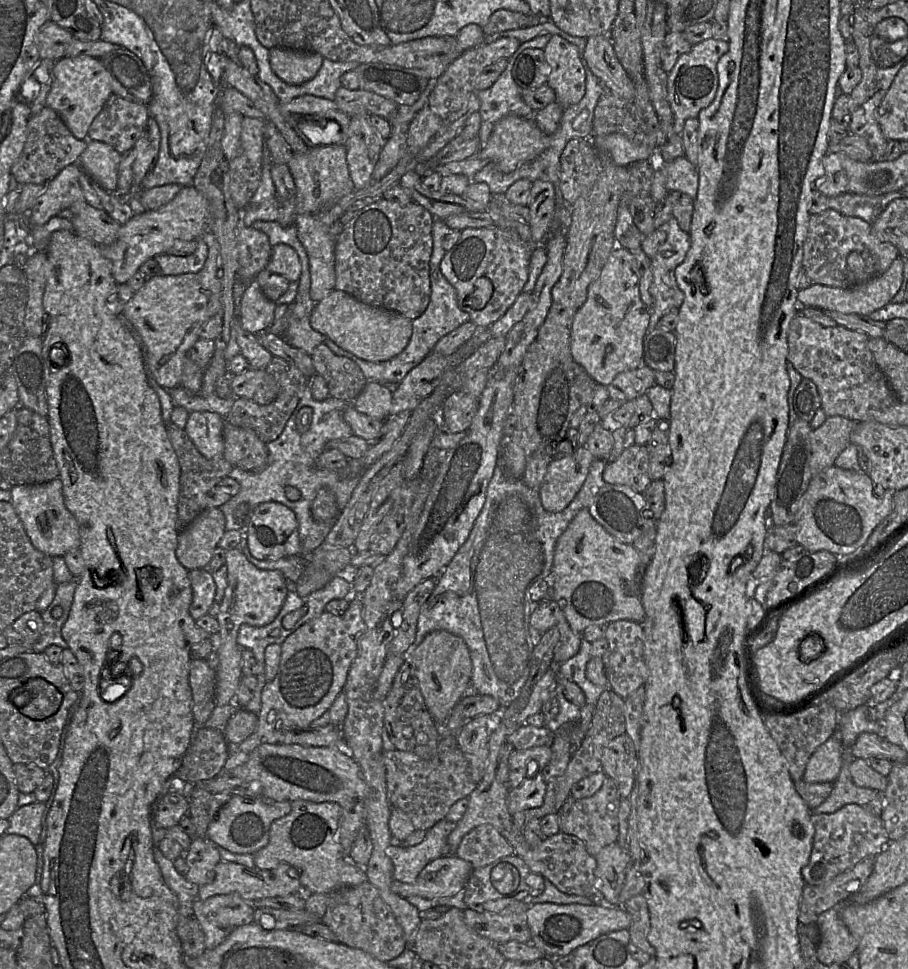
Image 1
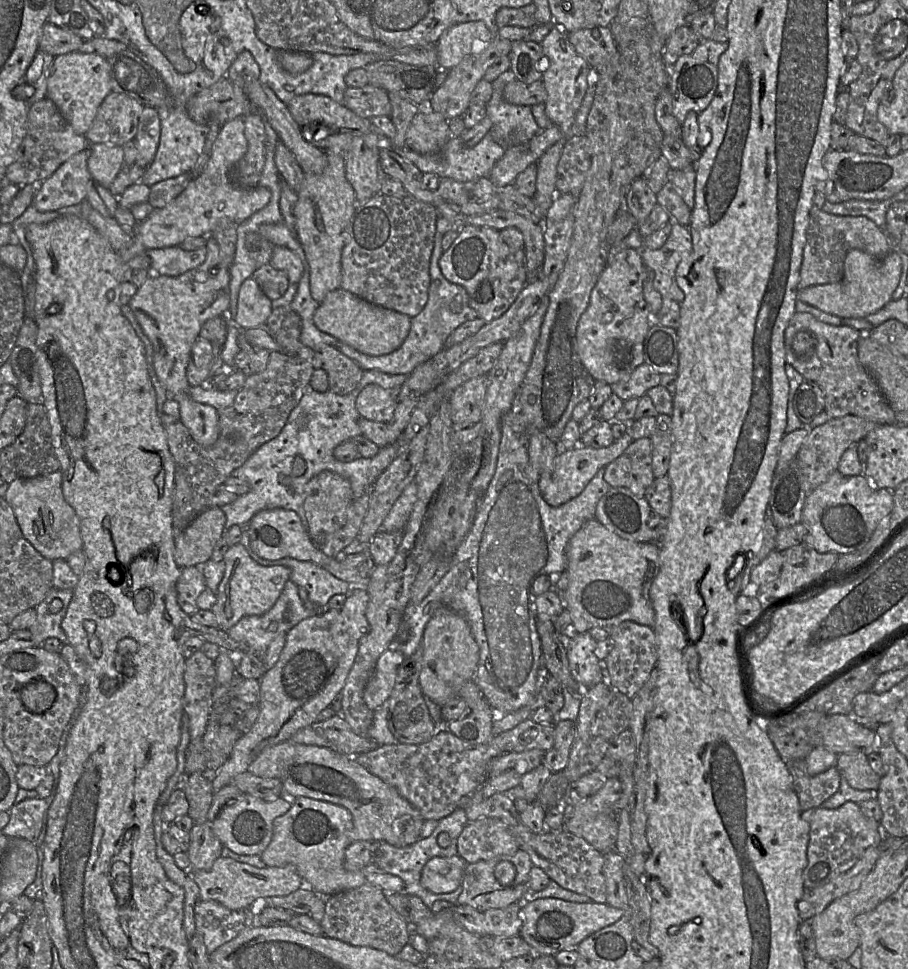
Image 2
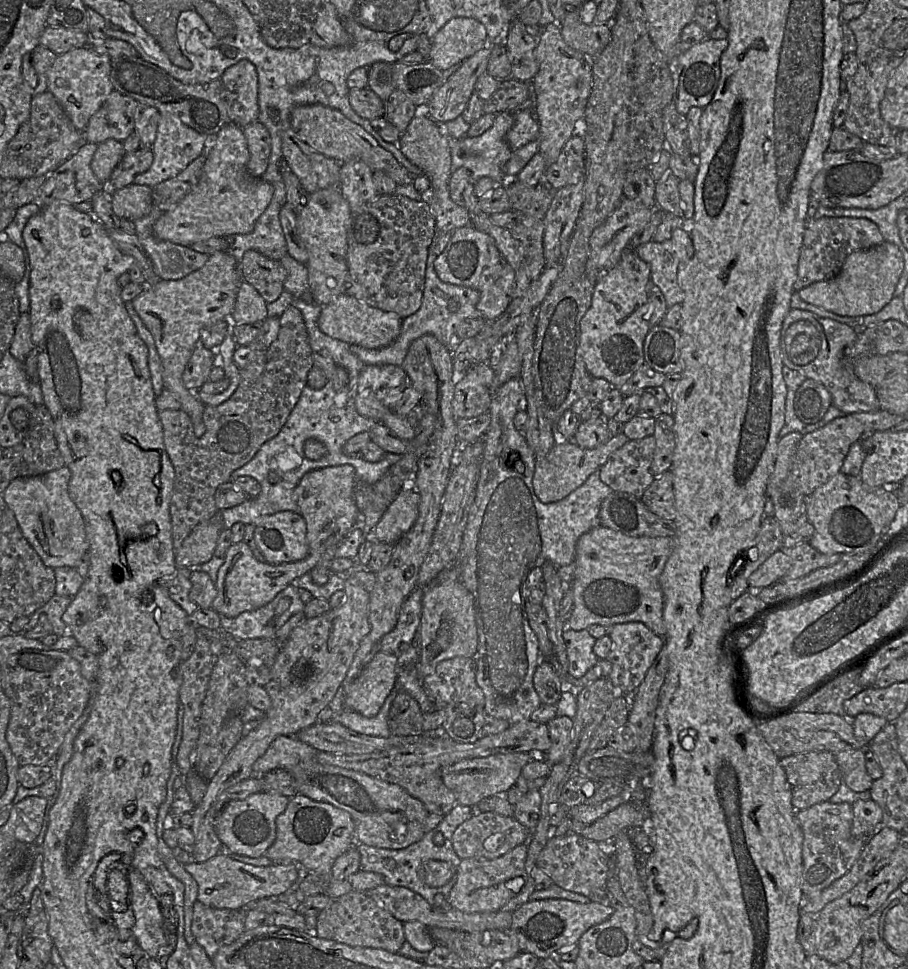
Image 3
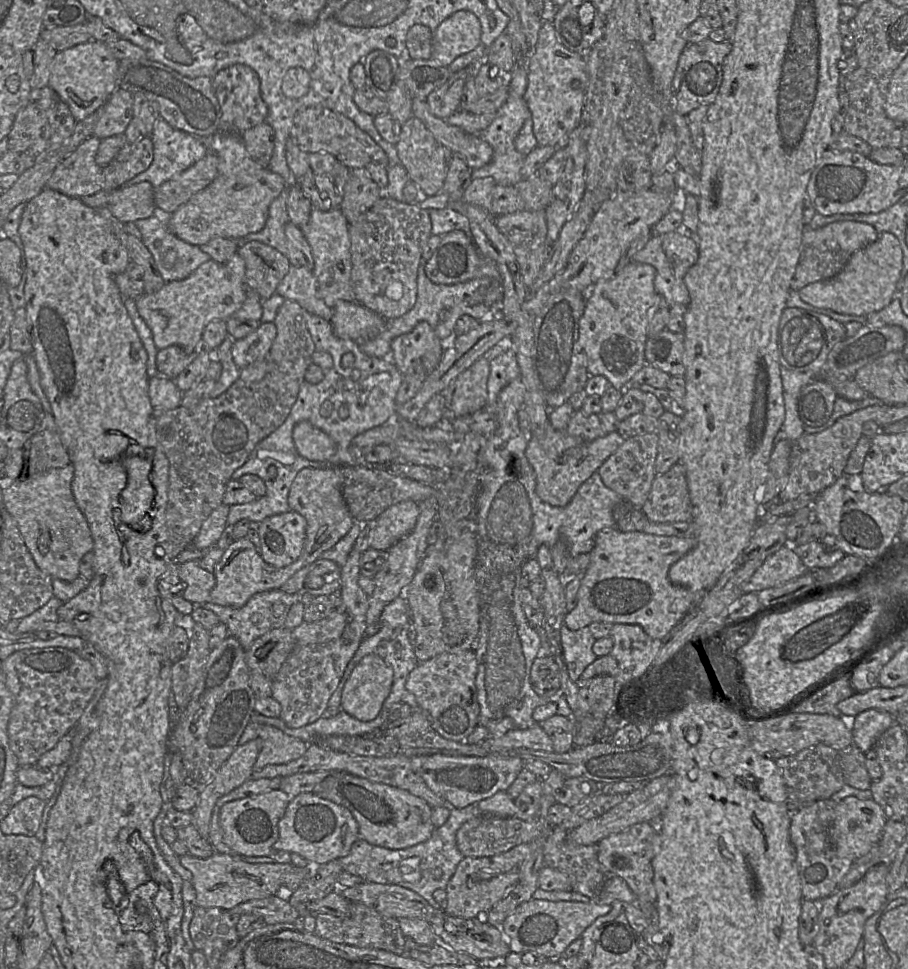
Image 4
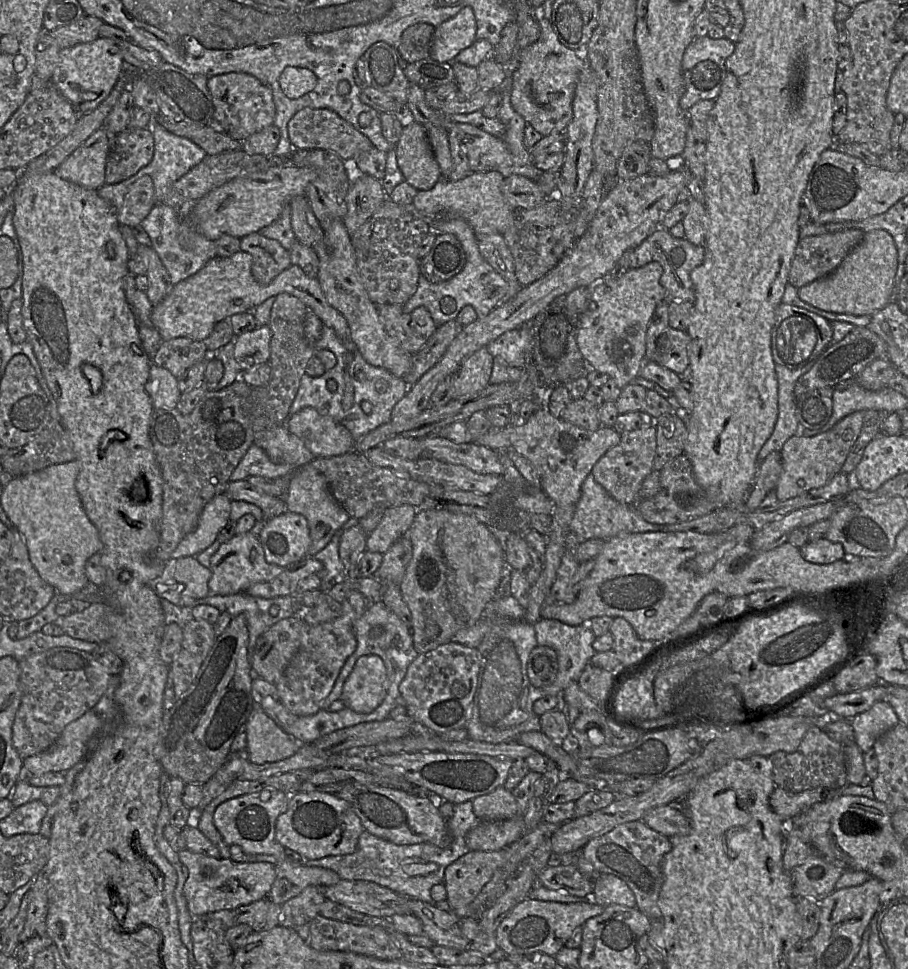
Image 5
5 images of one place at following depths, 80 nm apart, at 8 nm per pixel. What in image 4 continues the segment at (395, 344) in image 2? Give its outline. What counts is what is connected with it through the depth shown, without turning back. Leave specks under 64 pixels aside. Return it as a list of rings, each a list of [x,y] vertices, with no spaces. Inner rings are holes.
[[[341,301],[334,306],[330,323],[337,336],[361,342],[377,337],[386,319],[356,301]]]

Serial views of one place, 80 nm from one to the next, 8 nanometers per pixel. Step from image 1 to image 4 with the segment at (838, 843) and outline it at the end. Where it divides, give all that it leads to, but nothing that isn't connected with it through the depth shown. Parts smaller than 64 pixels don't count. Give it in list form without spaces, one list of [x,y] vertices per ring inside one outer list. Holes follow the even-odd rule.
[[[831,798],[817,800],[800,807],[791,815],[790,840],[796,851],[795,863],[801,882],[802,900],[820,902],[830,896],[838,889],[840,881],[854,862],[849,858],[839,857],[831,842],[830,829],[839,802]]]

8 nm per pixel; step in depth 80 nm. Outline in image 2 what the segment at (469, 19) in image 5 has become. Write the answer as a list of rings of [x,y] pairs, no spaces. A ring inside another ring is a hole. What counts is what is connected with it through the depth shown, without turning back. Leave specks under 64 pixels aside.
[[[470,21],[453,25],[436,42],[439,69],[451,69],[466,56],[484,50],[493,34],[483,21]]]

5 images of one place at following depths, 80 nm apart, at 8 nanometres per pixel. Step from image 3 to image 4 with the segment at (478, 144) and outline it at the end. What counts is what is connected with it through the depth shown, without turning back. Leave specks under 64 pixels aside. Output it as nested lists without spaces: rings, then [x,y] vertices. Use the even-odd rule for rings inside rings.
[[[527,60],[517,61],[516,66],[507,75],[508,98],[503,106],[497,111],[496,118],[486,129],[478,133],[481,139],[490,144],[493,149],[493,158],[490,163],[472,169],[472,179],[492,177],[496,185],[515,186],[523,178],[521,169],[524,165],[525,156],[515,147],[515,139],[526,119],[531,118],[531,112],[524,99],[527,88]]]

